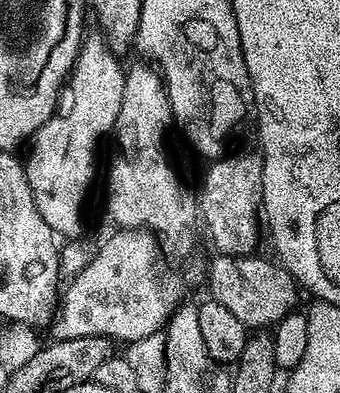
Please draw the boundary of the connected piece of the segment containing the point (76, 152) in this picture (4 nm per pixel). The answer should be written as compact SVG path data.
M99 32L89 33L81 46L76 63L68 73L68 80L60 90L56 100L56 110L30 139L27 147L28 158L24 162L26 180L30 180L30 192L34 192L34 204L42 212L42 220L52 229L53 235L64 240L76 240L84 230L84 201L92 190L96 178L96 145L104 134L111 135L116 128L118 108L122 108L122 88L124 87L125 67L120 67L121 59L116 57L104 43Z

